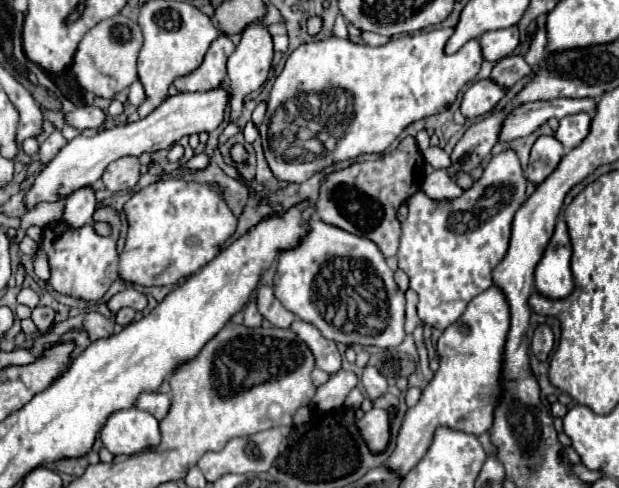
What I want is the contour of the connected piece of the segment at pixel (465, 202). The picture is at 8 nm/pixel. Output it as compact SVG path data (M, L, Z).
M514 149L500 151L492 155L484 173L478 181L472 183L460 197L450 201L434 201L424 195L424 191L416 191L408 199L408 219L402 223L402 237L398 249L398 267L410 277L410 289L418 295L418 315L430 327L444 331L452 325L466 309L468 301L478 293L486 291L492 285L492 269L504 259L508 251L510 231L514 213L526 201L526 177L520 165L520 159Z

